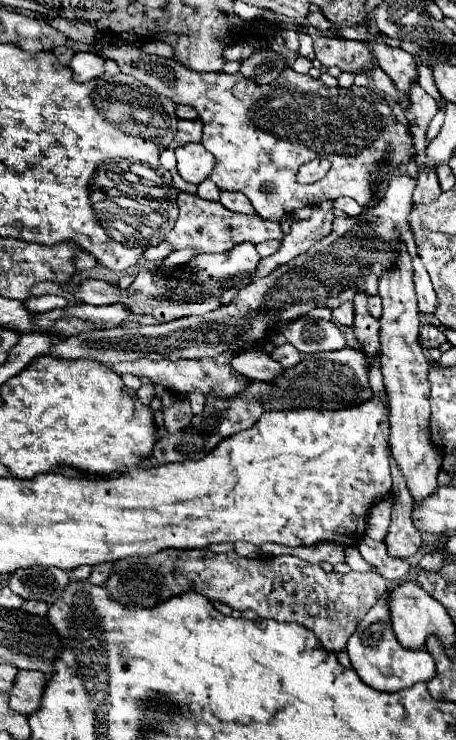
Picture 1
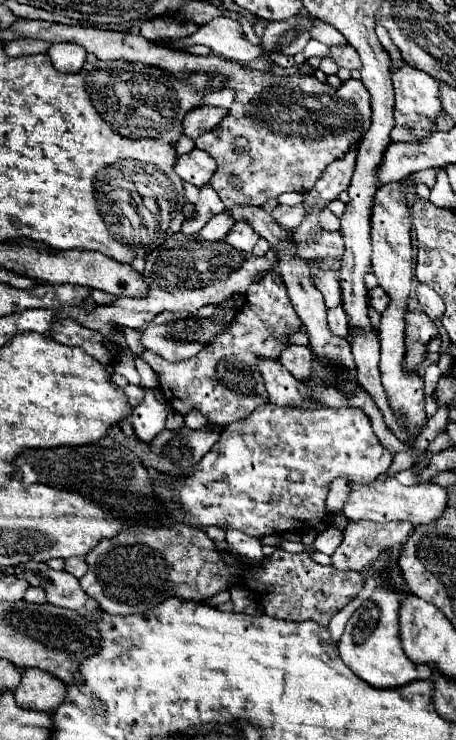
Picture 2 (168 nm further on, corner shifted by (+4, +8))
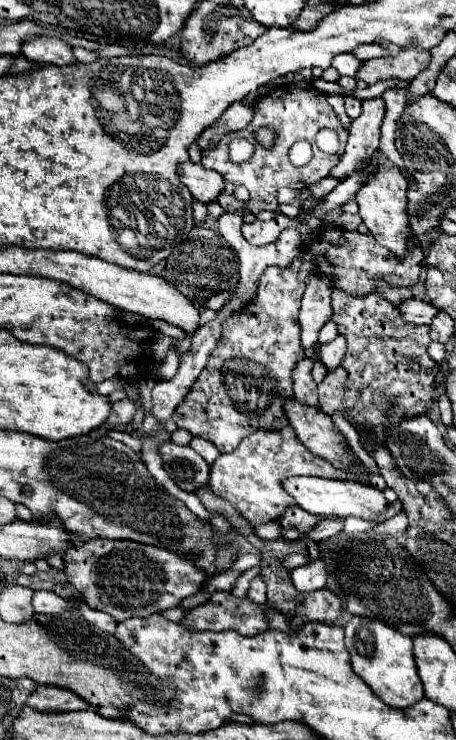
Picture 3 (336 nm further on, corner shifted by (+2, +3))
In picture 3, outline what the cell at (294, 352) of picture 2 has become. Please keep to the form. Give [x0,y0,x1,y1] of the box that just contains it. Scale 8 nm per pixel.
[292,359,318,407]

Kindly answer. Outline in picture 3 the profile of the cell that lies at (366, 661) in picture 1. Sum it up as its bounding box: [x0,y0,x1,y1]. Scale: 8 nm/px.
[344,617,424,709]

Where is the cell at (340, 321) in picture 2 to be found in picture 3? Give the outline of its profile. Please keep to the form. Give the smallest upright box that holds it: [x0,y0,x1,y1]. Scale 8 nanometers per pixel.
[318,335,346,371]

